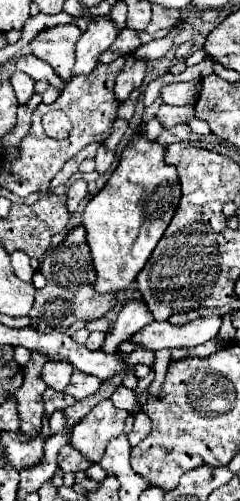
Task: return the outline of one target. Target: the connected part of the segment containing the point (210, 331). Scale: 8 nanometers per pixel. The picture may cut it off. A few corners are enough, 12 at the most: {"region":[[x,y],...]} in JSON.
{"region":[[221,316],[183,326],[151,322],[131,336],[139,350],[195,348],[215,338]]}

